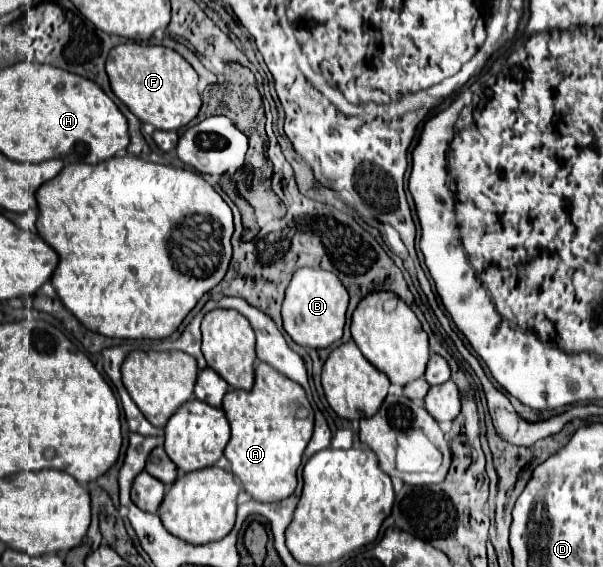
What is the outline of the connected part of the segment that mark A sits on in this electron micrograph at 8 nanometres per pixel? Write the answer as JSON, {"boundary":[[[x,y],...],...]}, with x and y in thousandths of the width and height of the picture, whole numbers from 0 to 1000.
{"boundary":[[[431,638],[418,688],[378,688],[368,720],[385,751],[385,769],[371,794],[385,822],[381,832],[428,885],[478,878],[491,861],[491,829],[521,751],[521,730],[504,684],[458,656],[448,642]]]}

